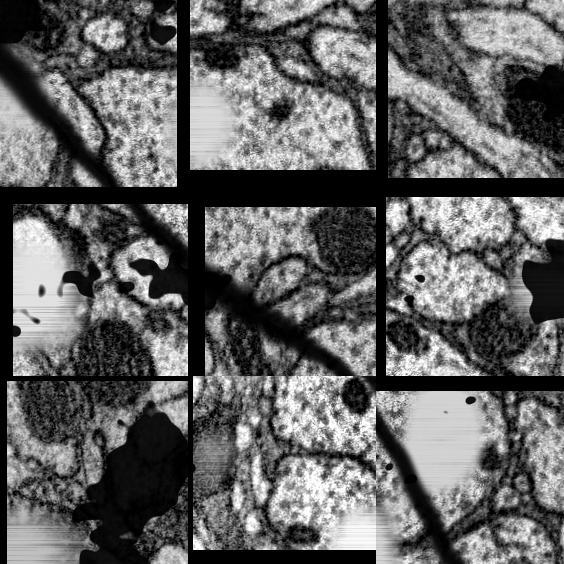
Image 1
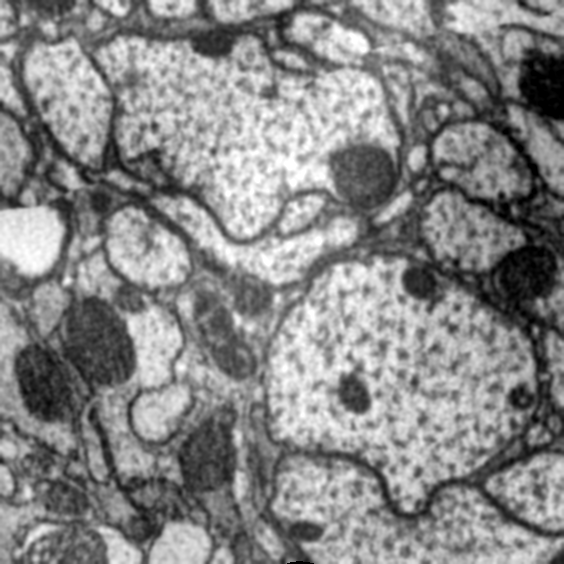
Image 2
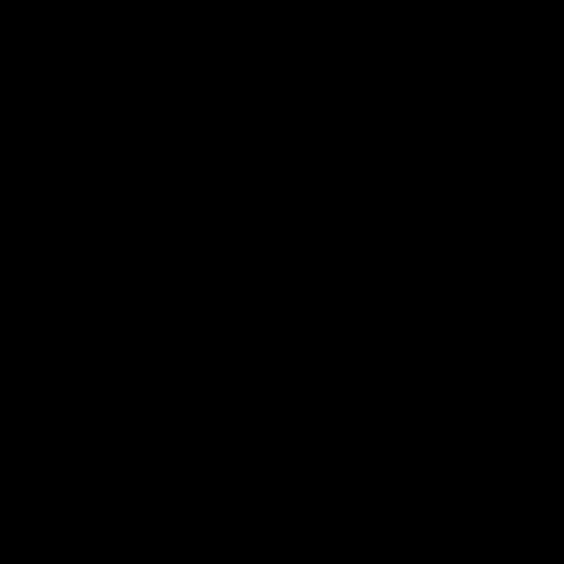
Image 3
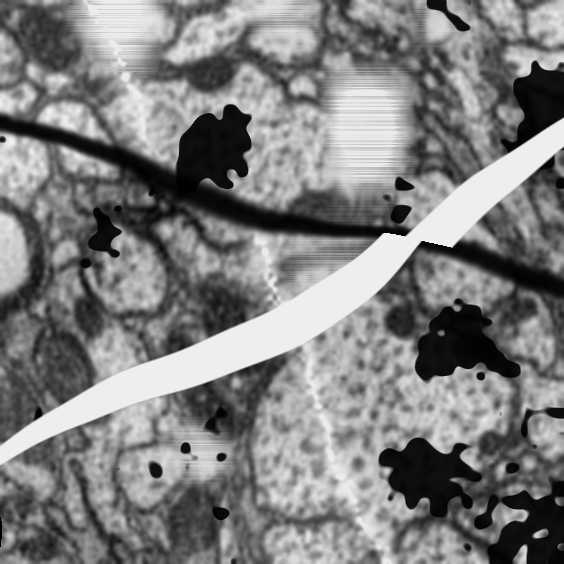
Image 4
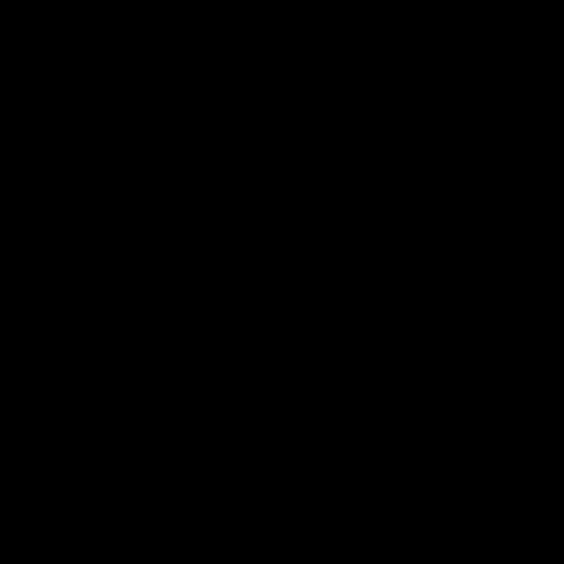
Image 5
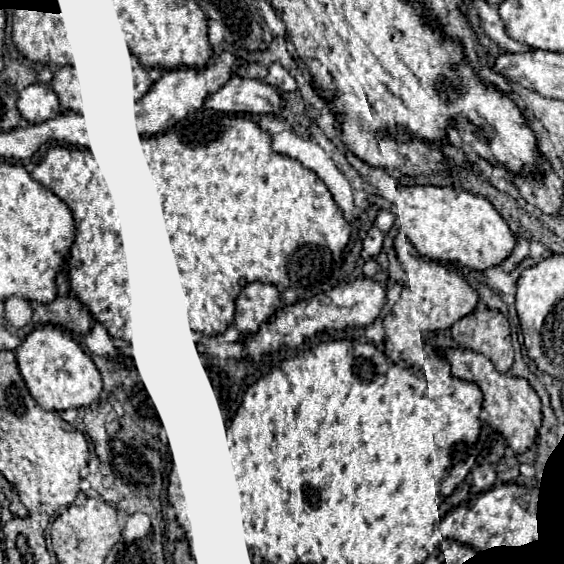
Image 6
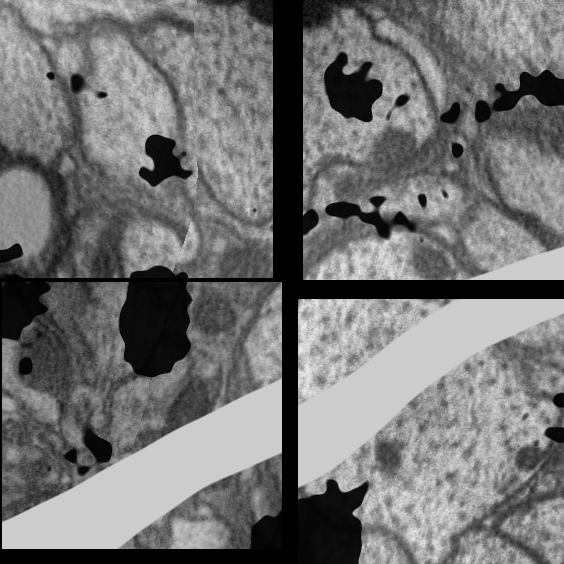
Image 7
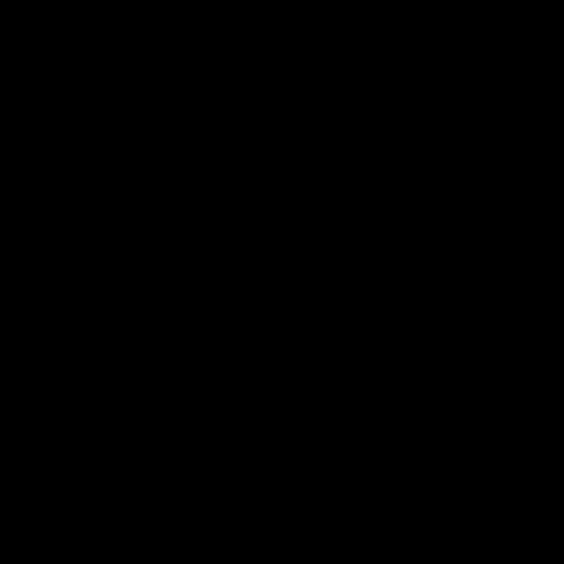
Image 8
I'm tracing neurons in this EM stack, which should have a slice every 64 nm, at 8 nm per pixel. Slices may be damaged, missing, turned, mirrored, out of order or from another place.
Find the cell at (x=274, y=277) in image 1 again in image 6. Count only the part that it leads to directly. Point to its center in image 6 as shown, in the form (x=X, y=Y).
(x=258, y=303)

